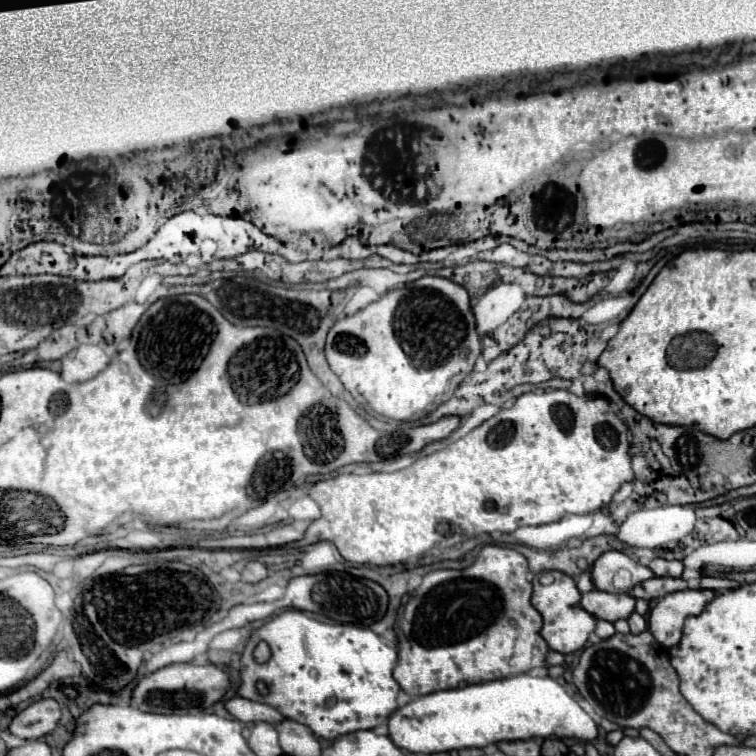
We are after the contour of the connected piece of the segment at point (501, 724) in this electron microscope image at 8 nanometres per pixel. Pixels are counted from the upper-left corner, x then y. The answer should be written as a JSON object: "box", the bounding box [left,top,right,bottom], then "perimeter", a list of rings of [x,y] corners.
{"box":[389,674,597,754],"perimeter":[[[517,674],[501,680],[469,684],[465,688],[433,692],[427,696],[419,696],[413,702],[397,708],[389,718],[389,738],[397,748],[403,748],[413,754],[435,754],[449,752],[461,748],[485,748],[487,744],[497,742],[513,742],[513,740],[531,740],[531,738],[579,738],[585,742],[593,742],[597,738],[597,724],[591,716],[571,698],[563,686],[551,676],[531,676]]]}

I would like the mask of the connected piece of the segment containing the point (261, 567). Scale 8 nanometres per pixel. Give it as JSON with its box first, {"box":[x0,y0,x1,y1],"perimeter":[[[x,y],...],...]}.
{"box":[241,562,269,582],"perimeter":[[[247,562],[241,574],[243,574],[245,582],[261,582],[267,578],[269,572],[267,572],[267,566],[261,562]]]}

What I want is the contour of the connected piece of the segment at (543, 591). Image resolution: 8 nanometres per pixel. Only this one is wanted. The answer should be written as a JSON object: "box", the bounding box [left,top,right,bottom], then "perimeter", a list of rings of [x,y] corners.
{"box":[531,572,597,654],"perimeter":[[[539,572],[533,578],[533,598],[531,604],[541,612],[543,616],[543,630],[541,636],[547,640],[551,650],[557,650],[561,654],[577,652],[585,646],[589,634],[597,626],[597,618],[583,610],[581,606],[581,592],[571,576],[565,572]]]}

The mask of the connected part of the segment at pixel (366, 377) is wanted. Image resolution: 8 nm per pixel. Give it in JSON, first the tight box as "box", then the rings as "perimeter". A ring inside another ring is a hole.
{"box":[325,276,481,420],"perimeter":[[[423,276],[419,280],[413,280],[409,284],[405,284],[403,288],[397,288],[397,290],[391,290],[387,294],[383,294],[377,302],[365,306],[363,310],[359,310],[357,314],[353,316],[345,316],[341,320],[335,322],[335,326],[329,330],[327,334],[327,344],[325,344],[325,356],[327,356],[327,362],[329,362],[329,368],[339,376],[339,380],[343,382],[343,386],[349,390],[349,392],[357,392],[363,396],[363,400],[367,402],[367,406],[375,412],[375,414],[381,414],[385,418],[393,418],[393,420],[419,420],[423,416],[427,416],[429,412],[433,412],[435,408],[431,406],[439,406],[443,402],[447,402],[455,388],[461,384],[461,380],[465,378],[465,374],[469,374],[473,370],[473,364],[477,360],[477,356],[481,354],[481,338],[477,336],[475,332],[475,318],[473,318],[473,312],[471,312],[471,304],[469,304],[469,294],[463,286],[455,284],[453,280],[449,278],[439,278],[439,276]],[[429,356],[435,356],[435,362],[431,364],[431,358]]]}

